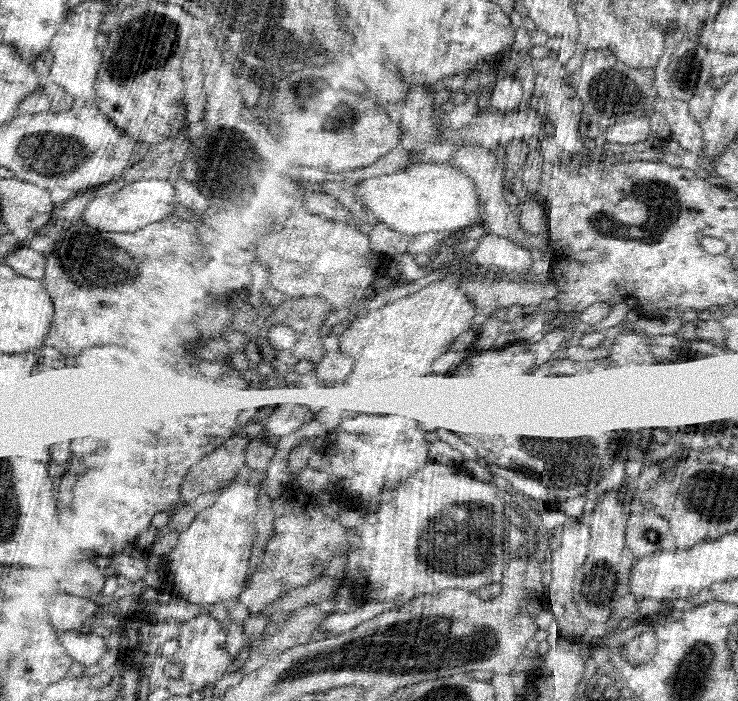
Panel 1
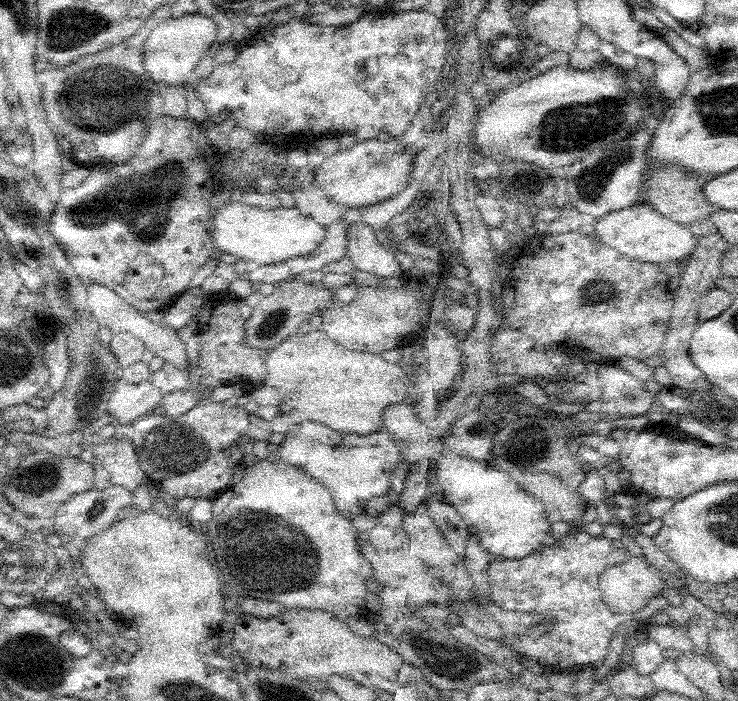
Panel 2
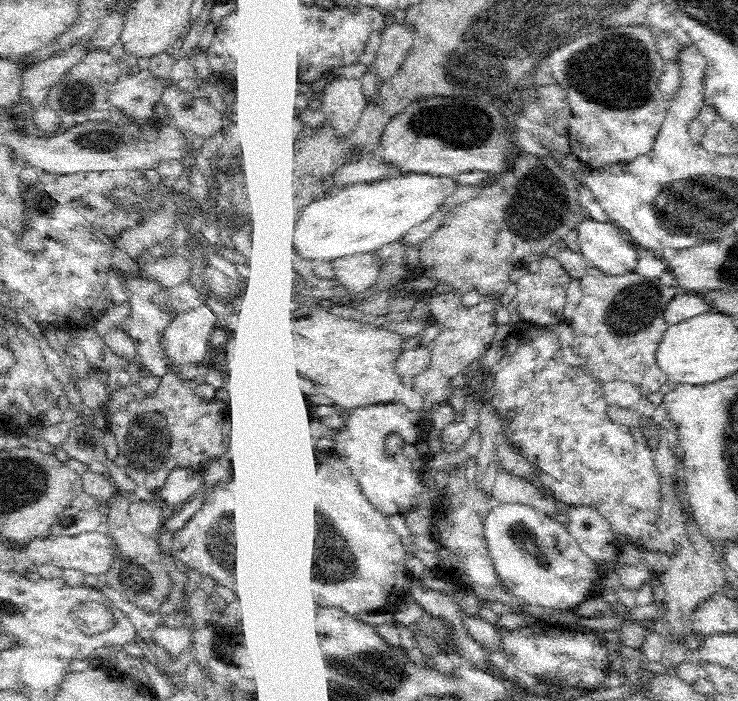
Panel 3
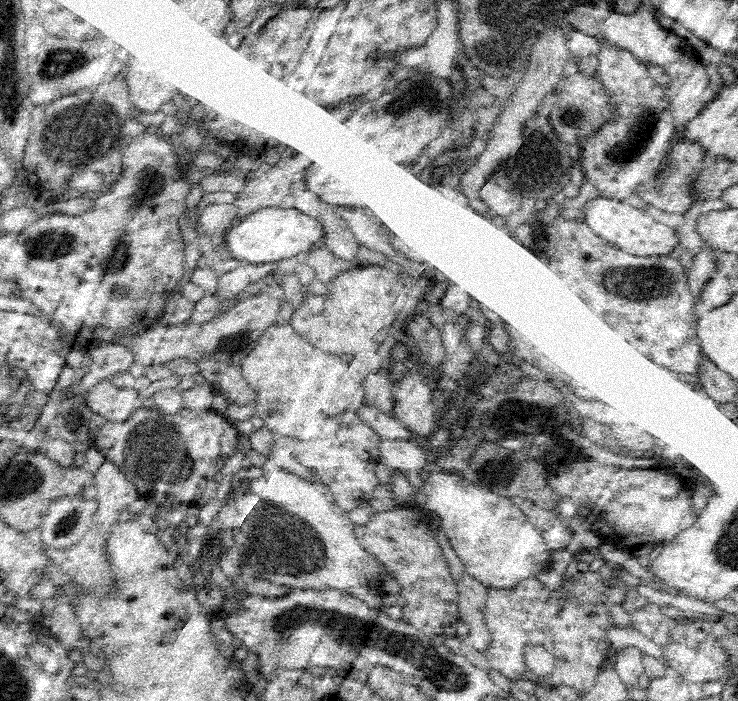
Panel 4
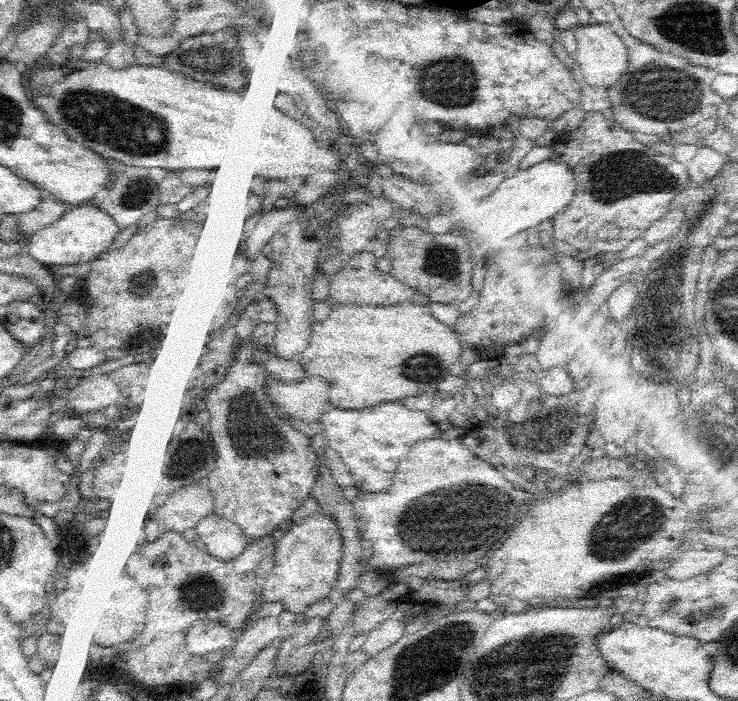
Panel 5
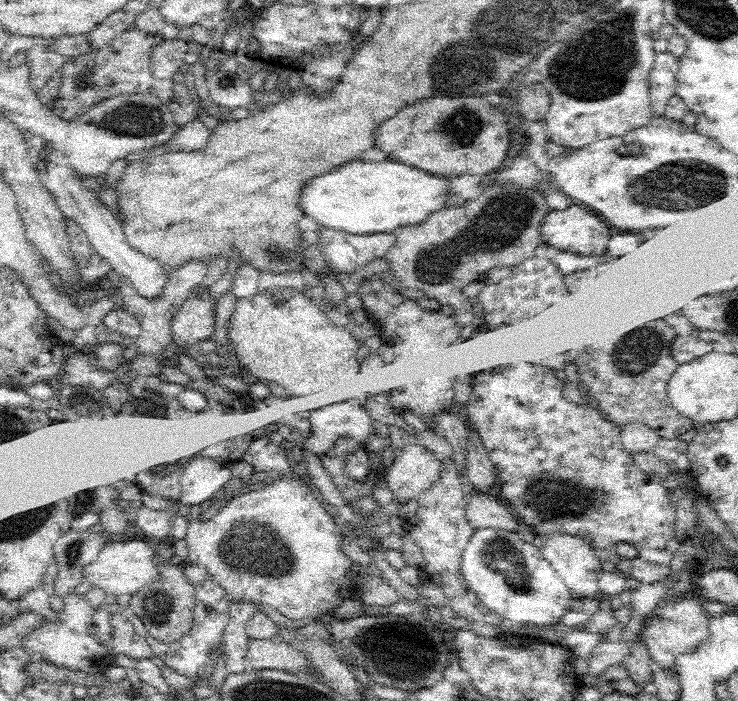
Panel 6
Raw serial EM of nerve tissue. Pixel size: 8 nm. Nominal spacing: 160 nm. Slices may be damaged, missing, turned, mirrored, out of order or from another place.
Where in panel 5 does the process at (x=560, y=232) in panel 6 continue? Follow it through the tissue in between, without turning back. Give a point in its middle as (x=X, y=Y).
(x=82, y=234)

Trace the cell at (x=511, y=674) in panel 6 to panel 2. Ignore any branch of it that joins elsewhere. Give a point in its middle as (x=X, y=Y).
(x=562, y=578)

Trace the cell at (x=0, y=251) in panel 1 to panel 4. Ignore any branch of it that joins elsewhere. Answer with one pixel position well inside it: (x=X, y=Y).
(x=730, y=264)

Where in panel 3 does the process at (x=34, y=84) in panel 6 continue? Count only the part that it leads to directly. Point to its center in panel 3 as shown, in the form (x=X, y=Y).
(x=0, y=78)

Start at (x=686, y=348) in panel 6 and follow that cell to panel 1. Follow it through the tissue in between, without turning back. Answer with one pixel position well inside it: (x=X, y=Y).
(x=26, y=263)

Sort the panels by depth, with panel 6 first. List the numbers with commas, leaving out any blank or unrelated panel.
6, 3, 1, 4, 2, 5

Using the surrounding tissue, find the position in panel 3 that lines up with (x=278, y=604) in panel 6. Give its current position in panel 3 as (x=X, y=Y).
(x=322, y=602)

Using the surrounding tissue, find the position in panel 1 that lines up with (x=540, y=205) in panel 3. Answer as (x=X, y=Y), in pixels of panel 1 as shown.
(x=234, y=181)

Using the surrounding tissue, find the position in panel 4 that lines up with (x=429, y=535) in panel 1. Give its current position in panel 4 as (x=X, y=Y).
(x=301, y=537)

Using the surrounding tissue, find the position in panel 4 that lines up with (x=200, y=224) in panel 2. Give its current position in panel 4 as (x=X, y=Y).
(x=172, y=236)

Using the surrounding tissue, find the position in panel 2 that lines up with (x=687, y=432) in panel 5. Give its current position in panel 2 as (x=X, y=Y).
(x=71, y=445)

